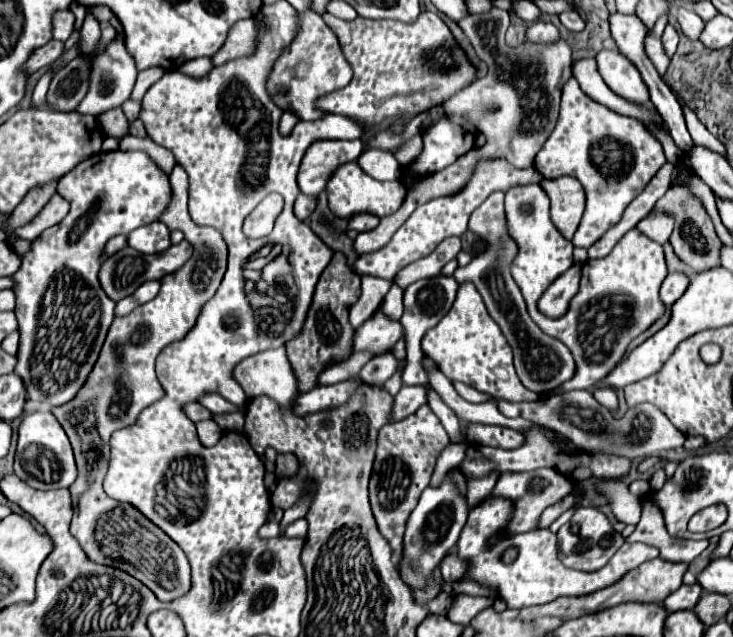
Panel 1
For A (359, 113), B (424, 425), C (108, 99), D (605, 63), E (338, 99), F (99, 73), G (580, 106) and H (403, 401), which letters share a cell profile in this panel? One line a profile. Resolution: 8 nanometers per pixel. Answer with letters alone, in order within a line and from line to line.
A E
B
C F
D
G
H

